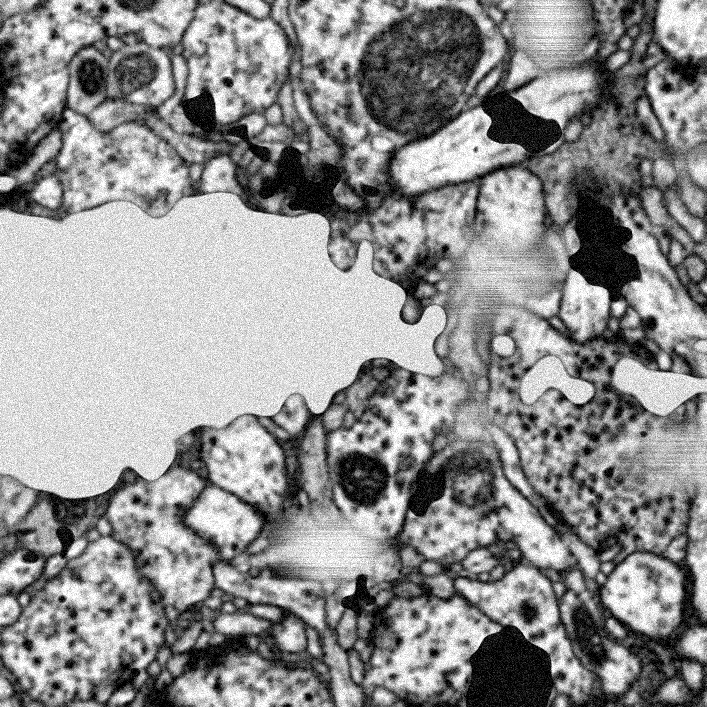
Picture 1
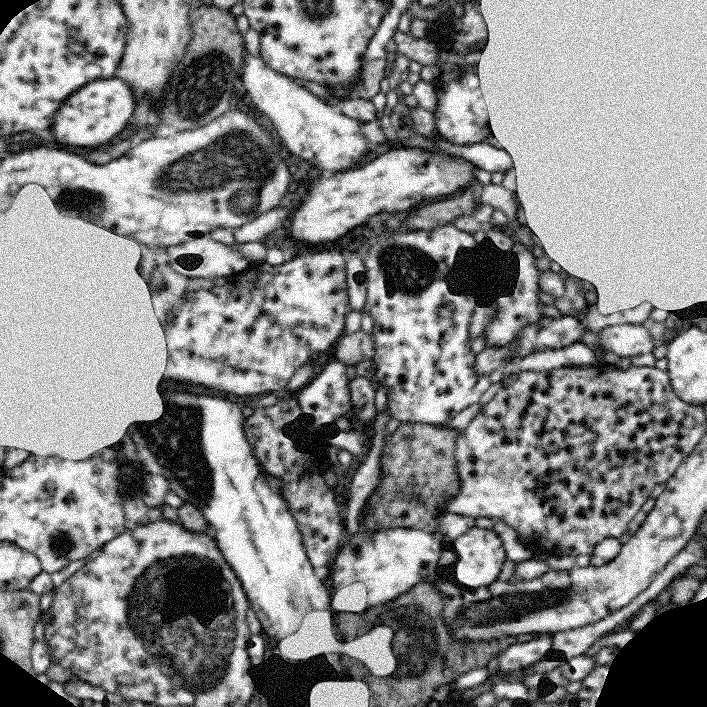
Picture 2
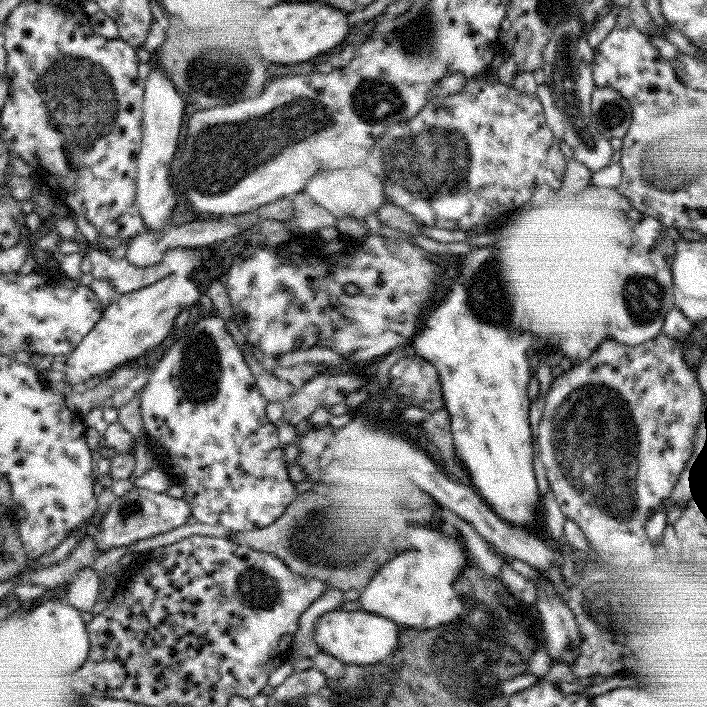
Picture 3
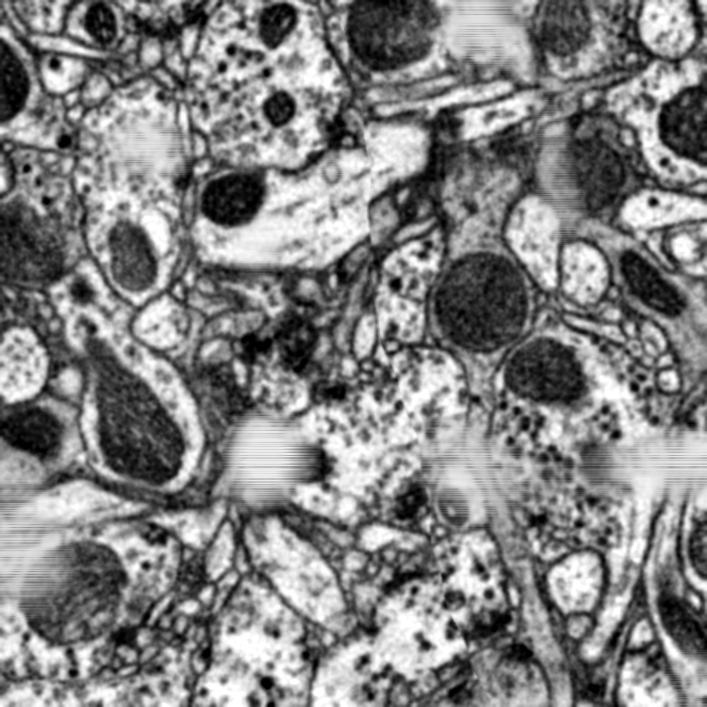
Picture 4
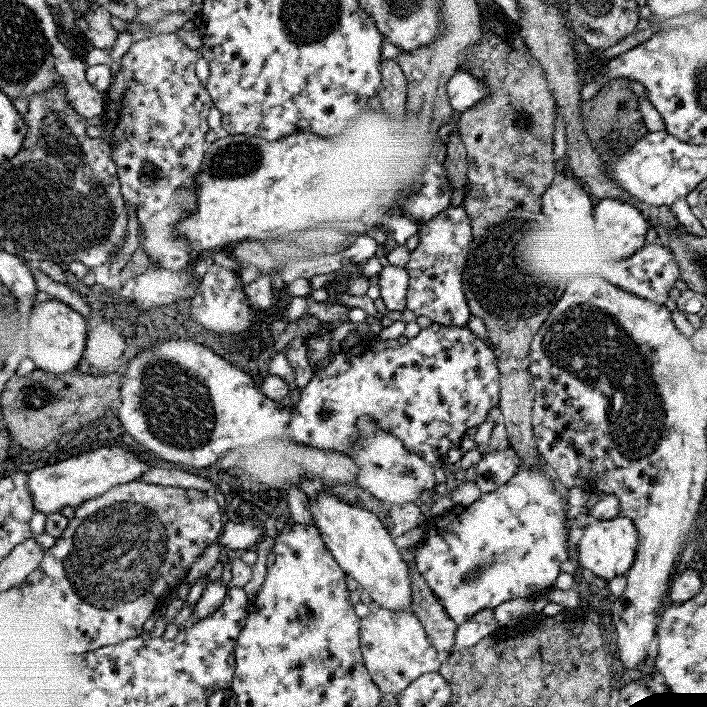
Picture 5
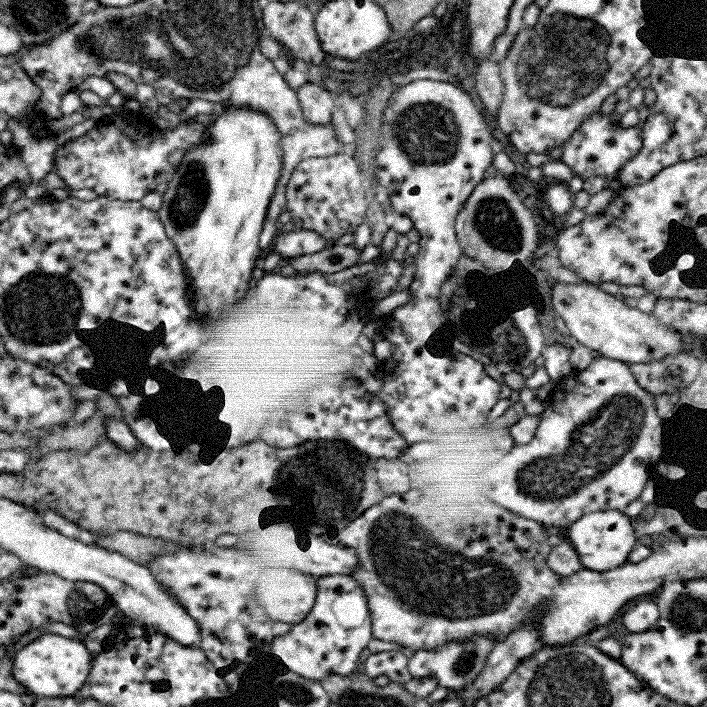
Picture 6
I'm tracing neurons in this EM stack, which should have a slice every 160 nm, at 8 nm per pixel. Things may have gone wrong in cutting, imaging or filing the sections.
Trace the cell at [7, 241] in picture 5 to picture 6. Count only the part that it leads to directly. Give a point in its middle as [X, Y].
[199, 36]

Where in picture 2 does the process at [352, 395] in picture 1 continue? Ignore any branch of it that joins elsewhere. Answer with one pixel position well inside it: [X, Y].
[350, 349]

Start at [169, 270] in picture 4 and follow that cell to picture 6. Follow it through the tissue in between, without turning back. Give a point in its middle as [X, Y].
[125, 156]

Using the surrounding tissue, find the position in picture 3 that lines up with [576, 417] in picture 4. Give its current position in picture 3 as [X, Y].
[208, 617]

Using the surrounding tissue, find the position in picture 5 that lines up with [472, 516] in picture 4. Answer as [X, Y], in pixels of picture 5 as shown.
[516, 484]

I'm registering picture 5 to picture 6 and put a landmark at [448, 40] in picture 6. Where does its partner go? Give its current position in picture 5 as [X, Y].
[85, 443]

